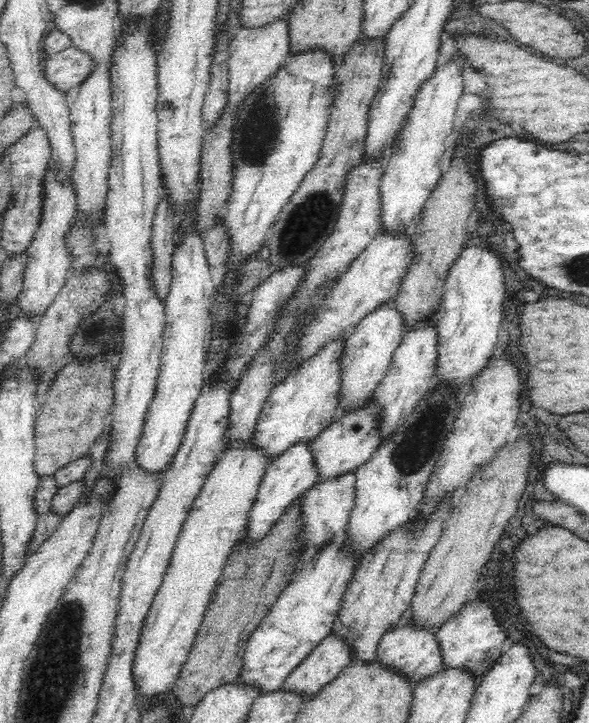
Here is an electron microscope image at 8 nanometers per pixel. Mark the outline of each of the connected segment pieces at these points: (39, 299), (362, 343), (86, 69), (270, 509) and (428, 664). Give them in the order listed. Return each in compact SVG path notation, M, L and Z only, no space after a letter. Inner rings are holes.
M48 168L44 176L44 184L45 199L42 202L42 216L33 239L26 248L28 260L22 292L18 296L21 312L30 321L41 319L44 312L48 310L48 306L56 299L66 284L66 276L72 268L73 261L70 247L68 247L68 232L77 214L73 182L70 178L60 184L55 180L55 172Z
M382 303L372 312L363 316L346 340L345 356L342 357L342 390L340 412L358 408L369 396L374 394L378 383L392 362L395 350L400 346L405 332L405 321L397 304Z
M60 29L52 30L44 38L43 49L48 54L44 74L62 92L75 92L95 72L94 57L72 44L72 37Z
M306 439L294 441L294 444L284 452L272 458L260 484L258 496L249 512L248 524L244 530L246 540L262 538L270 530L271 524L283 513L284 508L316 484L319 479L318 463L314 459L310 444L311 441Z
M408 610L402 614L398 622L395 622L381 636L375 654L376 659L390 665L390 667L404 671L410 679L416 679L416 682L418 682L422 677L438 672L444 665L444 657L442 657L442 647L440 647L440 641L438 641L437 629L434 625L424 627L414 623L412 614Z

